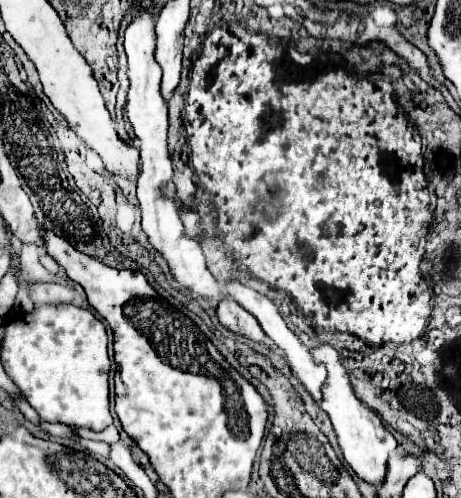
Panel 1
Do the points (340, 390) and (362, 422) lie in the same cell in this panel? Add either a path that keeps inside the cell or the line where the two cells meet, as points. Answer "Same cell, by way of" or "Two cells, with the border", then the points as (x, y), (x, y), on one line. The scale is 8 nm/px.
Same cell, by way of (344, 408)

